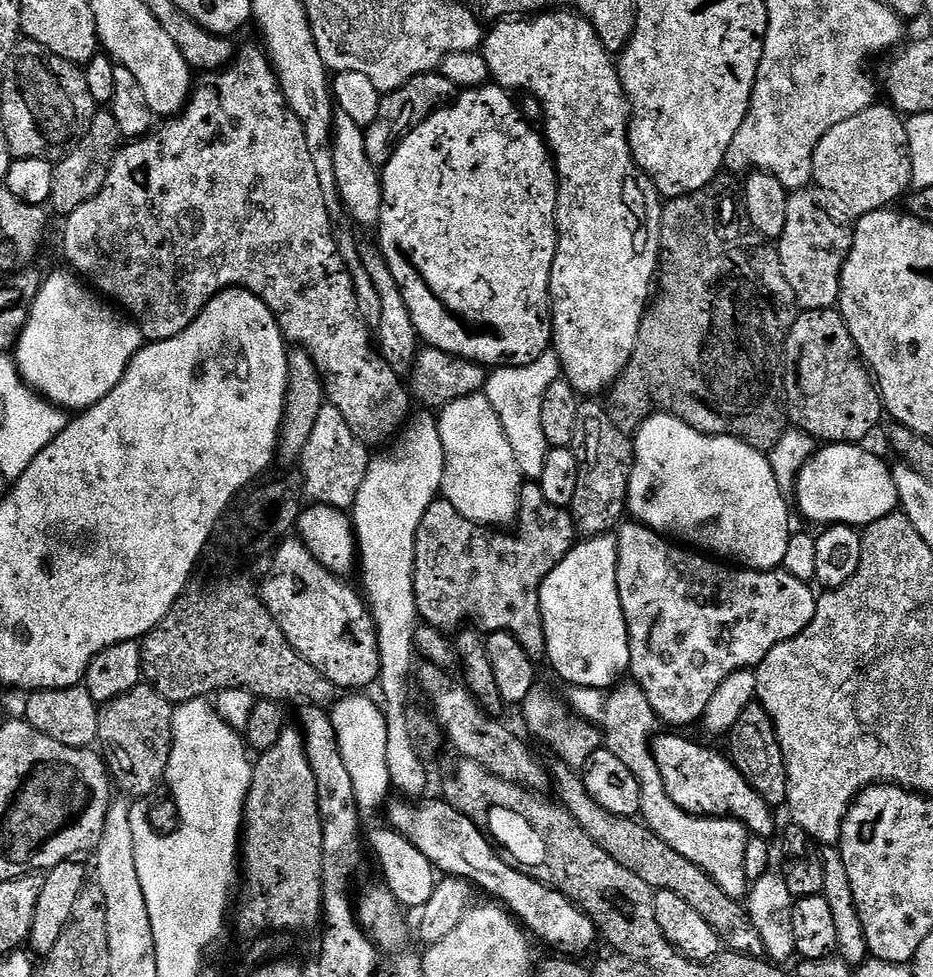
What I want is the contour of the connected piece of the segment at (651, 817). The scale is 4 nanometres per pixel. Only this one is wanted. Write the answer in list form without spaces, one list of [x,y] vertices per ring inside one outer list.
[[[634,682],[617,683],[607,693],[602,717],[602,744],[618,762],[623,762],[626,770],[634,774],[640,791],[640,811],[643,823],[670,850],[678,850],[682,858],[694,862],[730,898],[743,901],[747,897],[750,882],[746,878],[746,842],[750,834],[736,820],[726,820],[719,816],[688,816],[681,808],[670,802],[666,786],[652,757],[652,737],[657,735],[658,721],[644,691]]]

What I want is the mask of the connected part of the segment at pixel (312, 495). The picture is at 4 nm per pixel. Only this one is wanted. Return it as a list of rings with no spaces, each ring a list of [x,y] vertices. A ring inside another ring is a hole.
[[[326,406],[318,410],[314,430],[310,430],[310,438],[298,461],[303,495],[309,496],[308,500],[317,504],[341,510],[351,509],[358,494],[358,486],[362,486],[369,459],[369,449],[361,444],[358,438],[354,438],[354,434],[350,434],[350,426],[346,426],[342,414],[338,414],[336,408]]]

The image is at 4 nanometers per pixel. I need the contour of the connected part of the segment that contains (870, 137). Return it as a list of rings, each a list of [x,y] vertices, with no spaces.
[[[877,102],[872,107],[862,110],[862,114],[854,114],[854,118],[846,118],[846,122],[838,122],[838,126],[834,126],[834,130],[830,130],[814,150],[812,179],[815,187],[821,193],[829,192],[852,218],[895,205],[895,200],[900,195],[901,199],[909,191],[912,182],[912,176],[908,172],[910,158],[904,122],[905,117],[884,102]]]

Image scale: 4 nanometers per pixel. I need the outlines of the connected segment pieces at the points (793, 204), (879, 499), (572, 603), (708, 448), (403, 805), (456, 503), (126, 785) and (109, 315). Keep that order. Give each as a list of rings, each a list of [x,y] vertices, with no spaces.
[[[796,190],[786,202],[786,228],[778,241],[782,274],[794,290],[797,305],[805,312],[835,309],[840,299],[840,275],[852,249],[853,229],[839,224],[816,201],[812,190]]]
[[[824,444],[821,449],[821,452],[820,449],[813,451],[796,476],[794,485],[796,504],[810,523],[820,524],[819,526],[851,524],[853,528],[860,530],[897,511],[900,499],[889,465],[884,465],[874,453],[867,452],[860,444]]]
[[[604,533],[575,543],[566,558],[543,580],[539,590],[539,610],[543,622],[545,659],[569,687],[608,690],[617,683],[616,676],[629,669],[628,627],[617,590],[615,535]]]
[[[671,414],[651,416],[634,433],[632,466],[628,470],[626,485],[626,512],[635,523],[644,524],[647,528],[653,528],[655,532],[659,532],[665,538],[675,538],[677,541],[683,542],[701,553],[711,554],[713,557],[723,558],[728,562],[735,562],[739,567],[750,568],[753,572],[770,572],[779,569],[783,565],[786,556],[788,539],[791,538],[794,531],[792,520],[788,517],[788,504],[784,501],[784,496],[786,496],[785,489],[778,486],[767,455],[758,451],[757,448],[751,448],[749,444],[743,444],[741,440],[735,440],[729,436],[704,436],[698,430],[694,430],[686,422],[682,422],[678,417]]]
[[[408,798],[389,799],[386,804],[387,823],[416,847],[426,857],[437,873],[448,878],[466,880],[469,884],[489,892],[493,901],[499,902],[533,937],[545,940],[552,948],[561,948],[561,953],[572,954],[575,948],[588,948],[598,933],[592,920],[575,904],[569,902],[558,890],[548,888],[533,876],[514,870],[496,853],[491,840],[466,818],[458,814],[443,798],[421,799],[413,802]]]
[[[483,394],[466,396],[439,409],[438,419],[444,451],[444,477],[440,487],[443,499],[448,500],[450,506],[454,506],[454,510],[458,510],[467,520],[473,520],[475,524],[511,525],[518,516],[522,477],[518,462],[514,458],[514,450],[510,450],[510,442],[502,430],[502,422],[498,414],[494,414],[494,406],[490,406],[487,396]]]
[[[142,682],[134,690],[114,698],[108,704],[100,708],[100,721],[98,730],[100,731],[99,743],[108,744],[110,751],[116,755],[116,761],[111,761],[110,776],[115,787],[120,788],[125,797],[128,798],[148,798],[156,787],[161,787],[162,781],[168,774],[168,763],[170,762],[170,750],[172,749],[172,709],[173,704],[162,694],[158,694],[155,686]]]
[[[52,272],[43,277],[40,292],[28,311],[28,321],[16,341],[14,359],[20,377],[33,392],[40,393],[59,408],[83,410],[102,402],[102,398],[122,382],[122,374],[126,374],[130,362],[140,353],[145,338],[135,320],[101,299],[79,275],[68,272]]]

